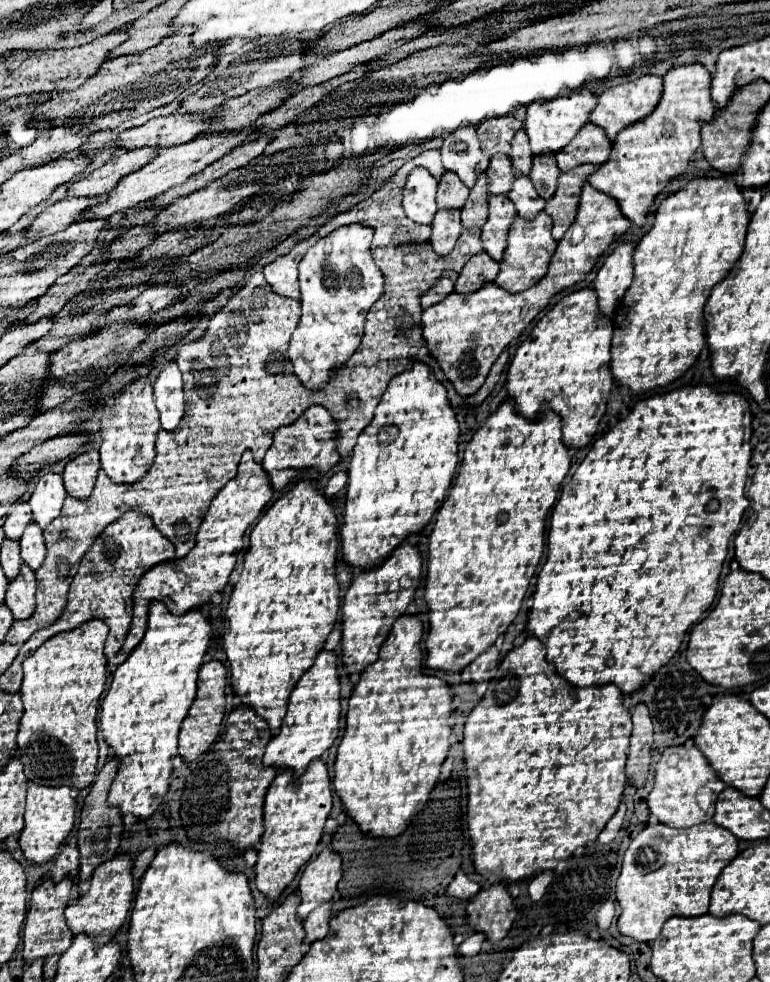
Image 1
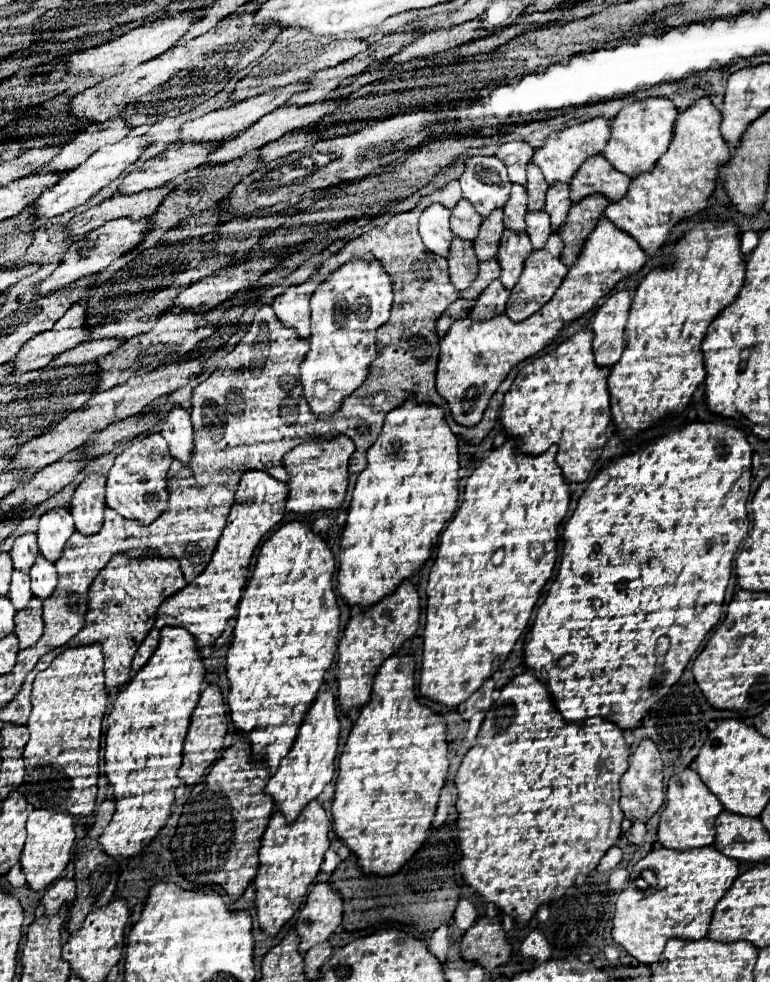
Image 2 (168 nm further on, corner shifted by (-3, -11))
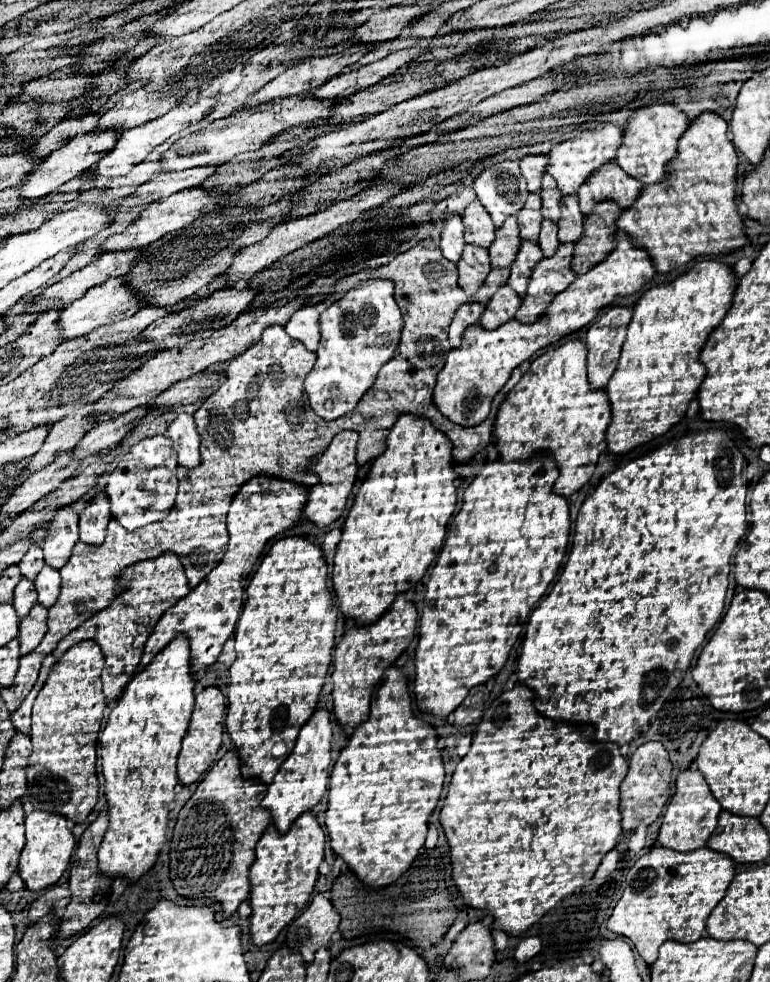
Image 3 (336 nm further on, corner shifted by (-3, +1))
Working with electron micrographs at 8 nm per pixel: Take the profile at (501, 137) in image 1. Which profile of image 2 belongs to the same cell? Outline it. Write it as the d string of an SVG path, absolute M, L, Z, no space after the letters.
M509 141L499 145L495 157L501 159L509 171L509 179L513 183L521 183L525 185L527 177L525 177L525 165L531 161L531 151L533 147L525 141Z

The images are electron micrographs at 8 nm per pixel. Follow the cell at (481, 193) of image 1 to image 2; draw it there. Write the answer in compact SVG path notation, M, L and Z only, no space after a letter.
M497 207L483 219L483 223L479 227L479 235L473 241L473 249L475 249L475 255L477 255L479 261L495 257L495 251L499 247L499 237L503 233L503 229L505 229L503 211Z

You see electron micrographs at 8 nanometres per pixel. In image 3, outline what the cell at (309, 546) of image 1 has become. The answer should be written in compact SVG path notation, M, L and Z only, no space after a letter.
M285 537L273 543L247 587L247 601L235 629L237 659L229 669L231 681L225 727L239 753L245 779L257 779L269 785L285 761L281 757L275 759L271 747L283 741L287 749L293 749L299 729L315 713L331 663L337 615L339 611L335 609L333 595L327 591L327 563L321 549L303 537Z

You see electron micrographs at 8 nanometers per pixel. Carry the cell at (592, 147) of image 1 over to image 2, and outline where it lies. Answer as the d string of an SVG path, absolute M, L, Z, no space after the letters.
M591 155L569 183L571 199L581 199L583 195L591 195L593 191L603 193L609 201L617 201L627 193L629 177L619 173L603 155Z

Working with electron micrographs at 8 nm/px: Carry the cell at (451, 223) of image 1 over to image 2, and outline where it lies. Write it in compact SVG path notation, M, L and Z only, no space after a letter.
M453 237L449 251L449 277L455 289L467 289L477 275L477 257L473 253L473 243Z

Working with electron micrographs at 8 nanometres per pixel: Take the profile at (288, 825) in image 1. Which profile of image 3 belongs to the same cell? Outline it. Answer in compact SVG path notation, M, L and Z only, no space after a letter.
M307 811L303 813L289 829L281 835L273 825L267 827L255 849L255 861L249 869L249 905L251 905L251 941L261 947L281 933L309 903L315 881L319 877L319 865L325 853L325 831L317 823L317 817Z

